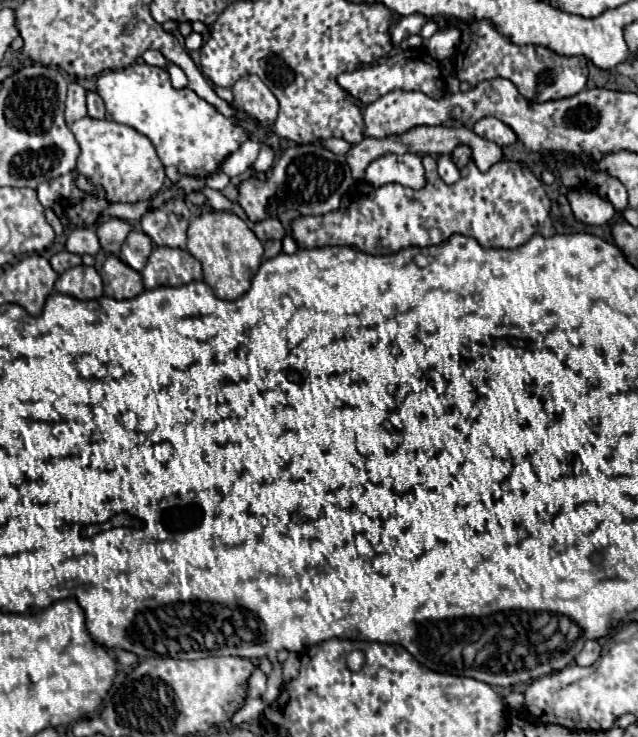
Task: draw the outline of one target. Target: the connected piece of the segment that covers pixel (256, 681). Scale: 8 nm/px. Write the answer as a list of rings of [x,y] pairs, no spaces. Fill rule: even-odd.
[[[256,668],[250,676],[250,682],[248,682],[248,694],[250,696],[262,696],[266,692],[266,674]]]

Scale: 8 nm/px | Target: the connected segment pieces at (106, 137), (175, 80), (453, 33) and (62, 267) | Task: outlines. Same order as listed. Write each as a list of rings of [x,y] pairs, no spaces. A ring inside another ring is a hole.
[[[84,116],[70,126],[76,142],[80,144],[80,158],[76,164],[80,190],[94,194],[96,186],[102,186],[110,202],[140,202],[150,200],[164,184],[164,166],[152,146],[152,142],[130,126],[112,120],[94,120]]]
[[[170,64],[168,66],[168,72],[170,72],[170,78],[172,78],[172,86],[174,88],[184,88],[188,84],[184,70],[180,70],[176,64]]]
[[[448,28],[448,30],[436,32],[426,42],[428,42],[428,46],[426,46],[428,54],[432,54],[432,58],[436,58],[436,60],[444,60],[452,54],[452,50],[456,48],[456,42],[460,42],[460,30]]]
[[[62,250],[62,252],[58,252],[58,254],[54,254],[54,256],[50,258],[50,264],[52,264],[52,268],[54,268],[58,274],[62,274],[62,272],[66,272],[66,270],[72,268],[72,266],[82,264],[82,260],[80,260],[80,256]]]

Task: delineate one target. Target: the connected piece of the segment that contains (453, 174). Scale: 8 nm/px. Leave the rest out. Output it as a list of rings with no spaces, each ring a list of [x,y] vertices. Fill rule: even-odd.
[[[442,154],[438,156],[438,174],[446,184],[454,184],[460,178],[460,170],[456,168],[456,164],[452,162],[450,154]]]

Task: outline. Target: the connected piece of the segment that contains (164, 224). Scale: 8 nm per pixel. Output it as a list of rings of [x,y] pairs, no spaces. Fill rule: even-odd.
[[[170,198],[162,208],[148,210],[142,216],[142,230],[152,238],[156,246],[184,250],[188,220],[190,212],[184,204],[184,198]]]

